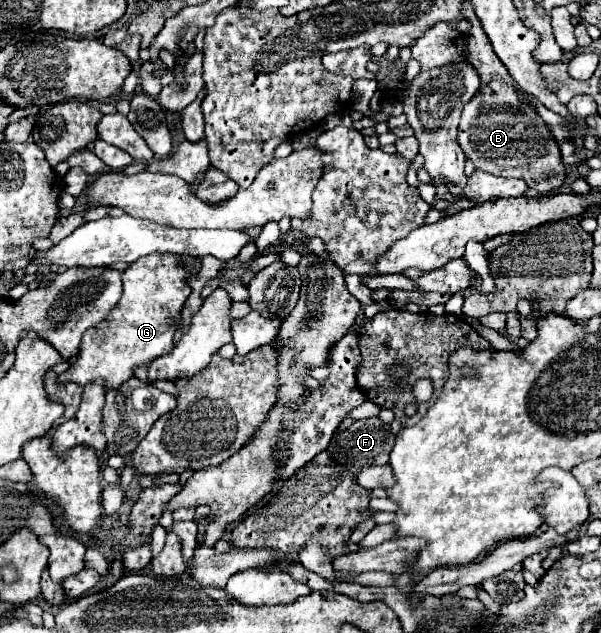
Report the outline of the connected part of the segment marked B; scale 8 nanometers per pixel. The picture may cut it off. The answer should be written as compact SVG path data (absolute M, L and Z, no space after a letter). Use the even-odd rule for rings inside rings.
M493 78L487 86L481 86L479 92L465 104L457 142L461 144L465 156L473 162L475 170L483 170L493 176L519 178L531 188L547 182L547 192L565 184L565 164L551 130L521 90L501 78Z

